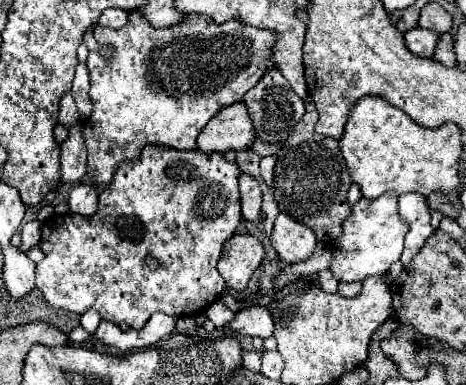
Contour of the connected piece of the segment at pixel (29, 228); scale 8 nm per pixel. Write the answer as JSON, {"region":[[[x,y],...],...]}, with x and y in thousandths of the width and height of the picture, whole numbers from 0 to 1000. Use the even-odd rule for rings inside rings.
{"region":[[[71,574],[71,579],[58,579],[45,600],[45,616],[49,616],[49,636],[45,636],[45,652],[58,652],[62,642],[79,636],[88,623],[90,579],[84,574]]]}

